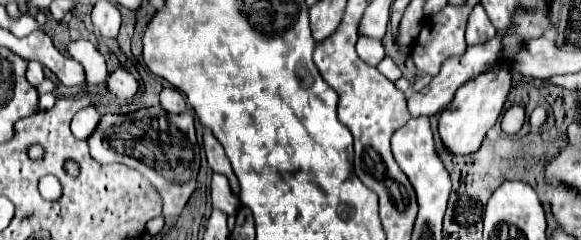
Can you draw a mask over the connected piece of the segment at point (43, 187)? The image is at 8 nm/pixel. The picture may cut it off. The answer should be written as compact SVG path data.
M44 176L40 180L40 192L44 198L56 198L60 196L60 182L56 182L54 176Z

